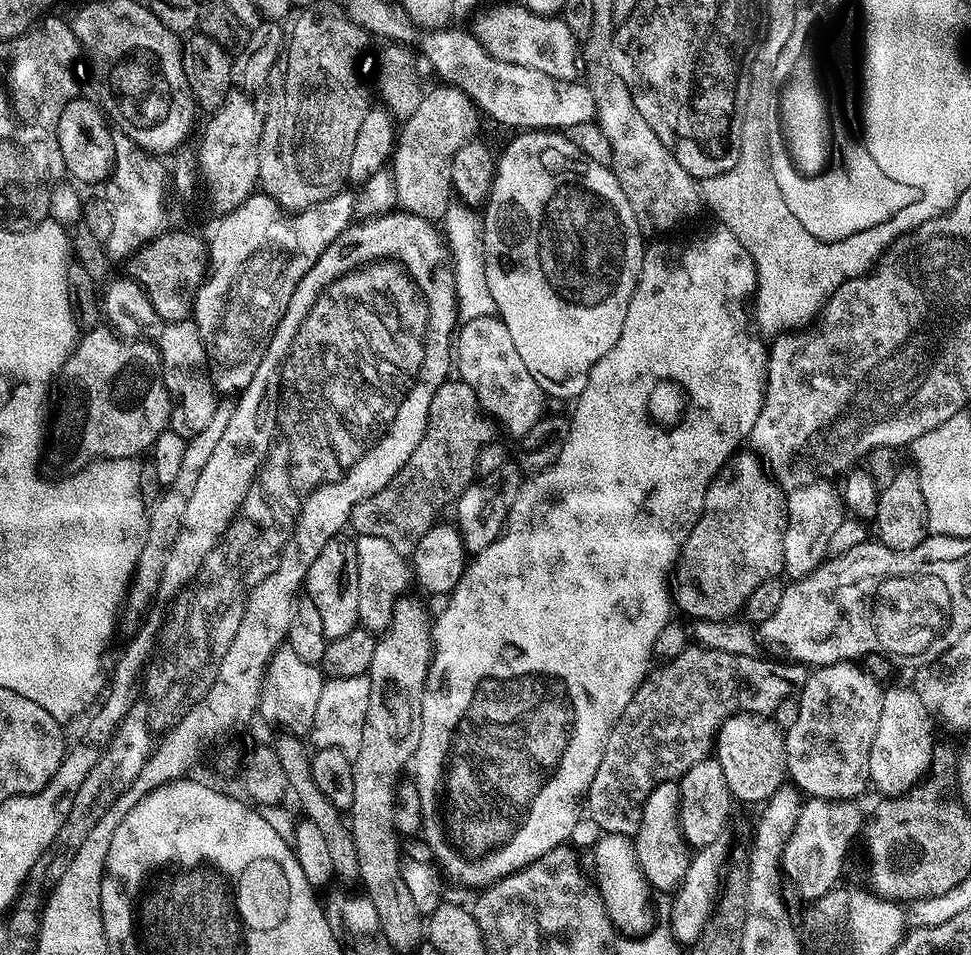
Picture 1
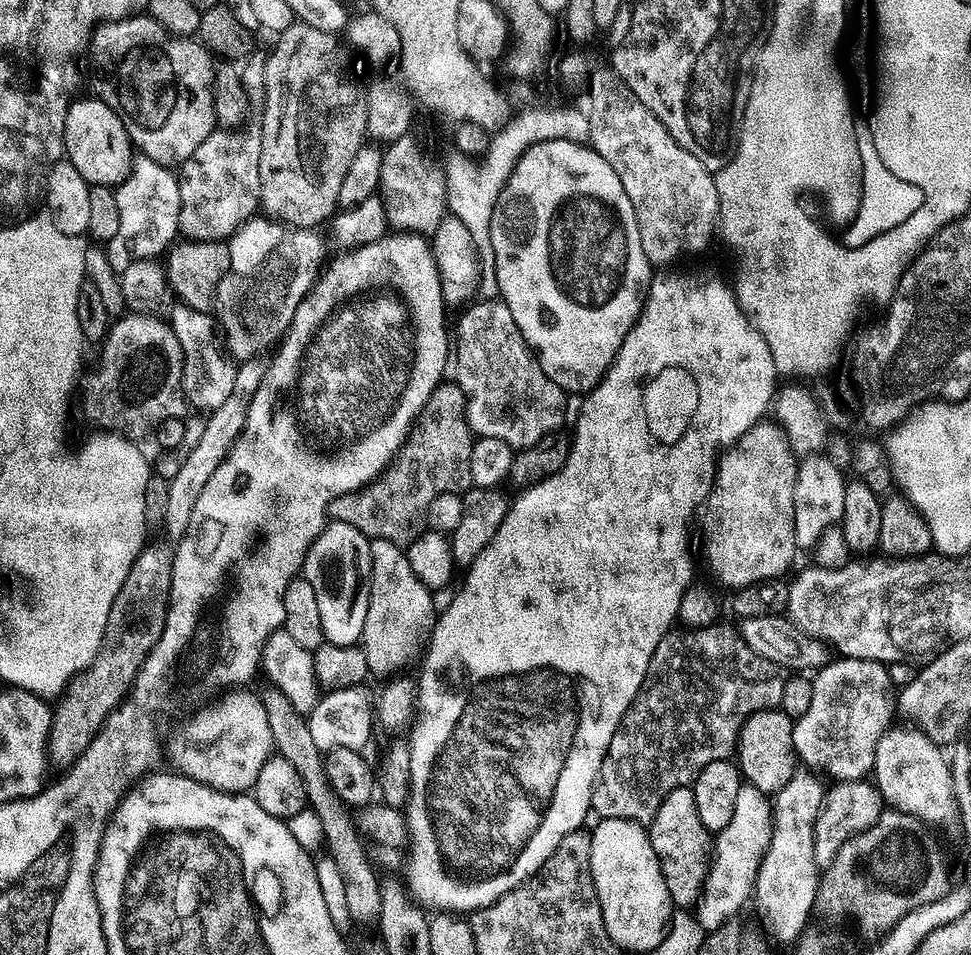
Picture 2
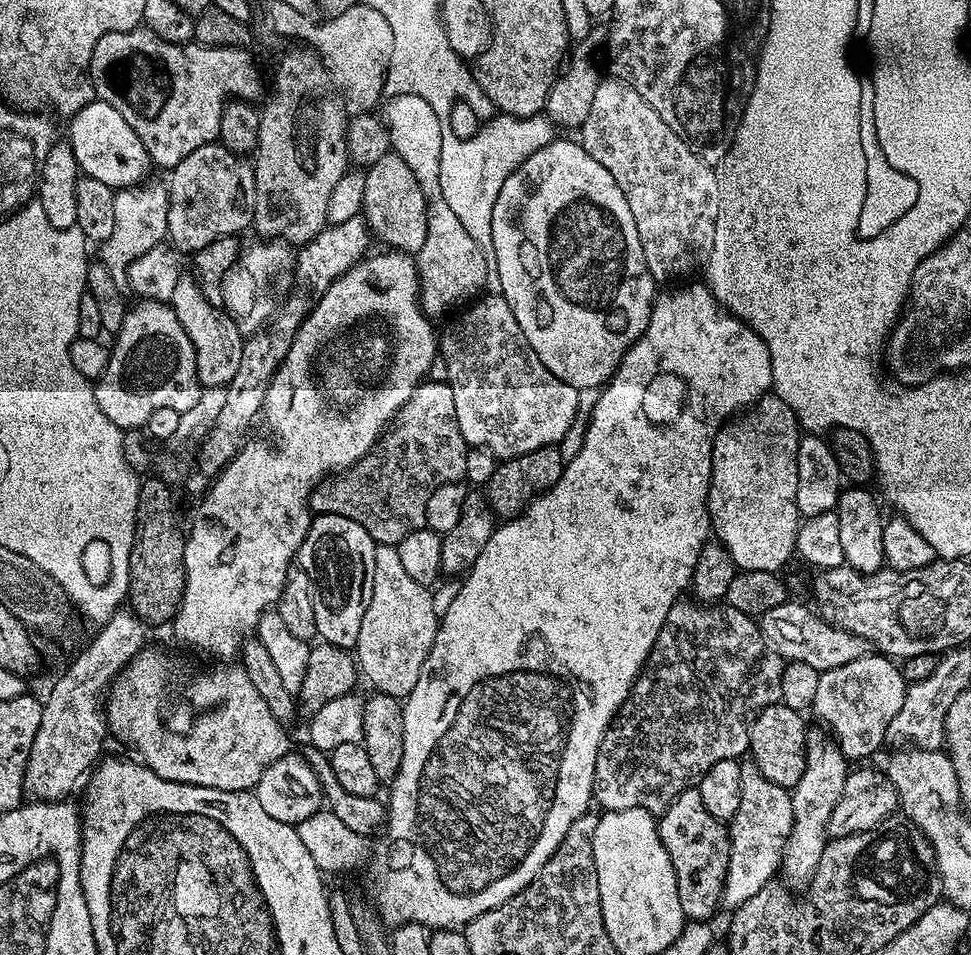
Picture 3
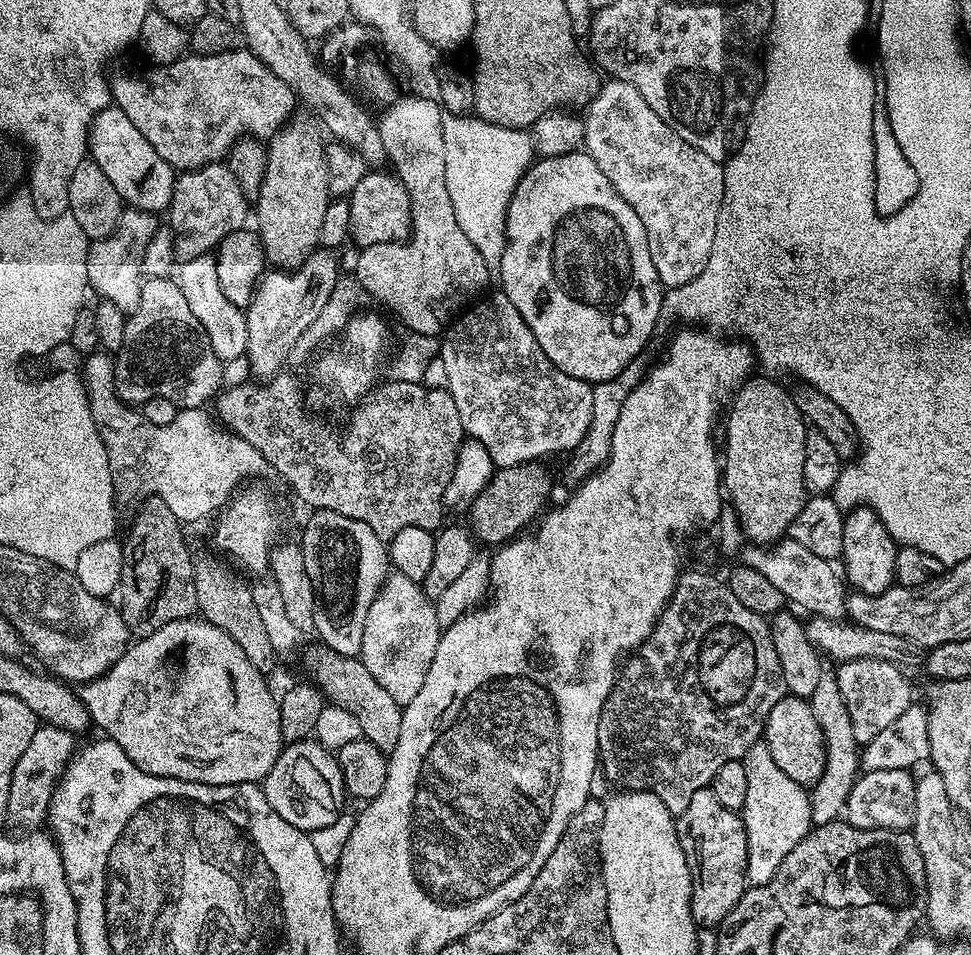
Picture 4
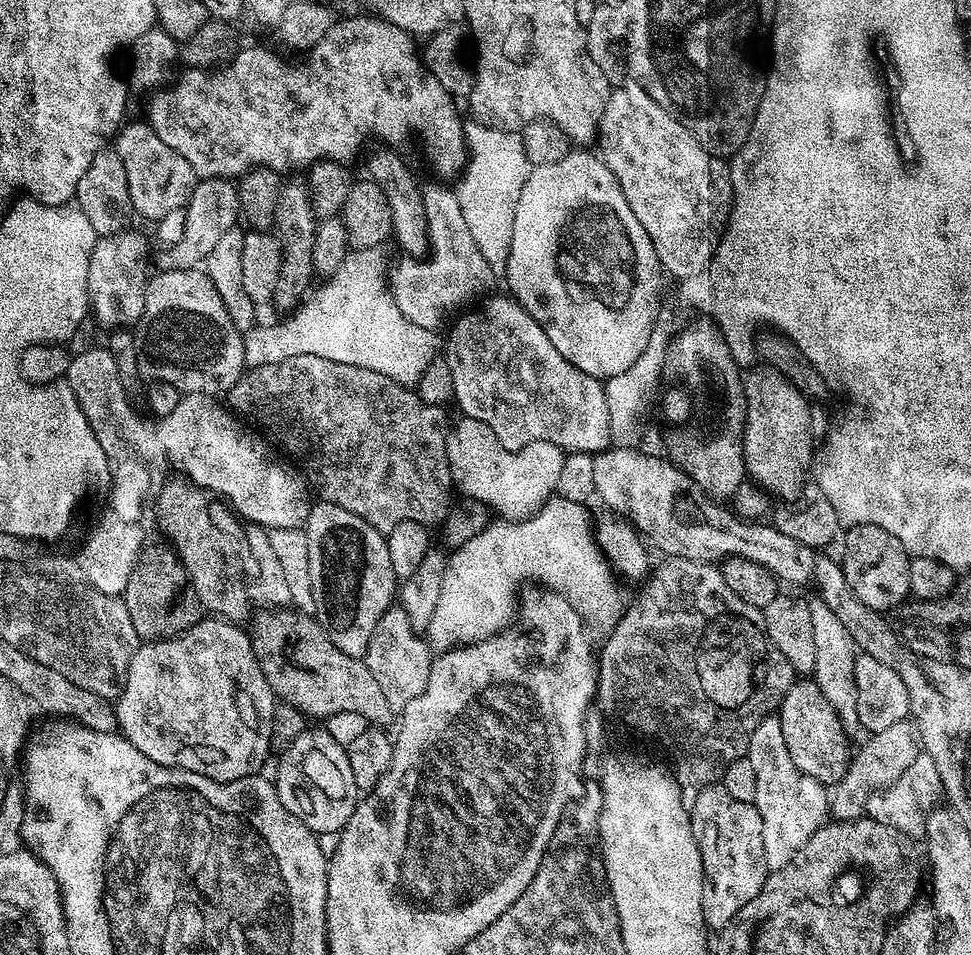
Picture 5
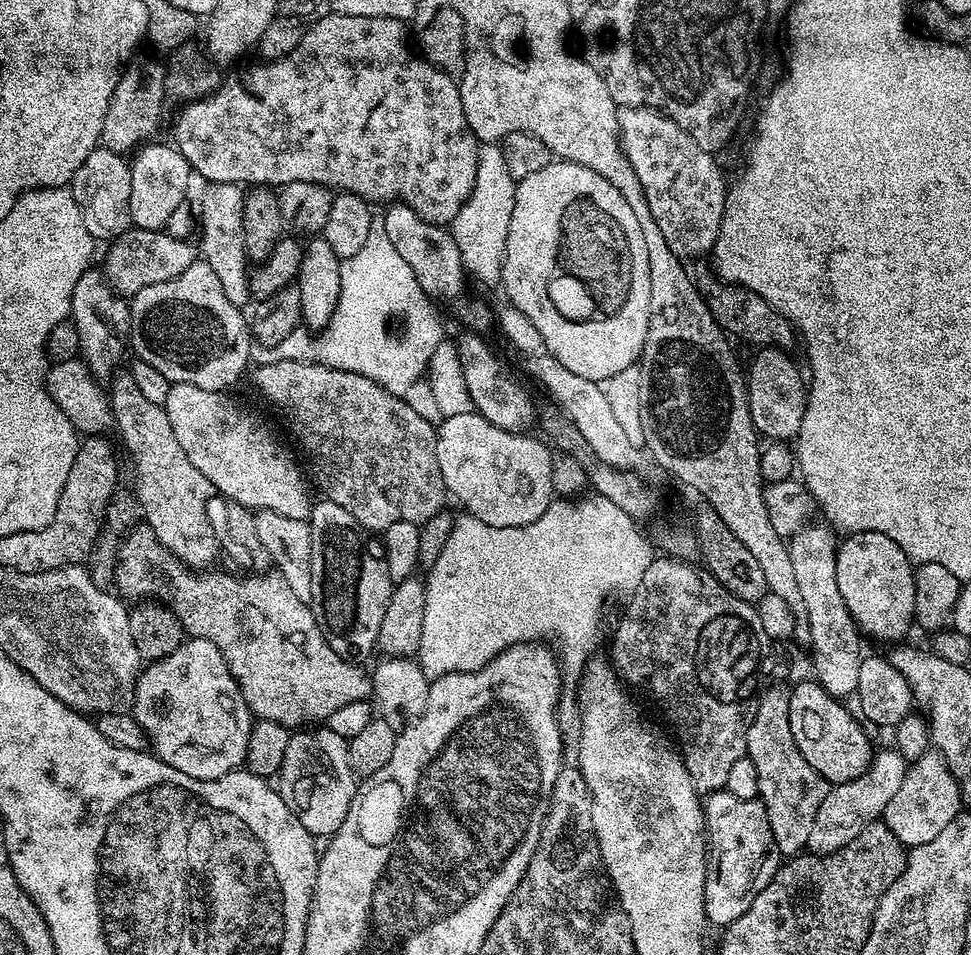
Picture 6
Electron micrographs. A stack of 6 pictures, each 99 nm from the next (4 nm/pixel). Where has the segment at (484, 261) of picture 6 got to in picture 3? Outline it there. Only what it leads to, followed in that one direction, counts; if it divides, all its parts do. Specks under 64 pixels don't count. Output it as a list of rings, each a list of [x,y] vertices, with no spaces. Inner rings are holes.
[[[493,115],[492,119],[481,123],[473,137],[463,140],[451,130],[442,134],[441,186],[447,205],[458,214],[470,237],[480,248],[492,247],[492,211],[506,178],[514,174],[530,154],[554,139],[554,125],[547,115],[506,116]]]

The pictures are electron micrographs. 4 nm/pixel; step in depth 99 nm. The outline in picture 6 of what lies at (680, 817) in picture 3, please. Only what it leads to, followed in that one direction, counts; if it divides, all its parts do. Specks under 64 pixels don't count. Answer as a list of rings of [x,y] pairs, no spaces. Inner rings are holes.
[[[721,790],[707,793],[702,807],[706,837],[704,919],[709,925],[727,926],[750,910],[750,902],[779,870],[782,854],[776,849],[766,806],[759,798],[734,798],[734,794]]]

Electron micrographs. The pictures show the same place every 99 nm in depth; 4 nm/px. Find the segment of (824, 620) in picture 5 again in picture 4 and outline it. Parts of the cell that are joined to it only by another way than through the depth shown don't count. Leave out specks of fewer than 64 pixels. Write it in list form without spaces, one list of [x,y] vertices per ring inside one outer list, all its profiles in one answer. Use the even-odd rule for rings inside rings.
[[[826,674],[822,678],[818,678],[818,690],[814,690],[810,703],[818,726],[824,731],[824,749],[826,750],[826,762],[822,774],[810,788],[812,822],[813,825],[828,824],[832,820],[841,819],[842,813],[845,811],[847,796],[861,771],[861,749],[854,738],[854,730],[850,726],[850,714],[846,710],[846,702],[838,690],[835,675]]]

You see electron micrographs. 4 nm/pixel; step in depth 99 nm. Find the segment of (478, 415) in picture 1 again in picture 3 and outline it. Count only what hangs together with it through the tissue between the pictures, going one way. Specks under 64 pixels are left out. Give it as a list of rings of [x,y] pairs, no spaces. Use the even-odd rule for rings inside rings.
[[[429,379],[414,390],[414,394],[400,407],[396,419],[381,435],[377,445],[368,455],[363,456],[354,467],[341,472],[329,484],[315,489],[310,497],[313,513],[338,514],[342,518],[350,518],[350,522],[358,522],[366,534],[377,544],[400,544],[406,534],[419,528],[428,527],[426,508],[430,496],[440,484],[463,481],[467,474],[466,458],[470,446],[462,438],[462,430],[458,430],[458,418],[454,408],[454,390],[442,380]]]

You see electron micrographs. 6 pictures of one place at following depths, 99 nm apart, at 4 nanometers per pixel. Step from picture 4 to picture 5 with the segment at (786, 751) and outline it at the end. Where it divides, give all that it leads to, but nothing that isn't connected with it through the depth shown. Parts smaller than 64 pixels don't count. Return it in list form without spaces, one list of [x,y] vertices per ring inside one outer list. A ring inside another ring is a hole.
[[[800,678],[786,690],[784,700],[778,707],[782,738],[786,738],[786,750],[790,750],[790,758],[794,758],[794,766],[802,770],[802,774],[810,774],[820,784],[831,786],[842,779],[854,755],[848,749],[849,733],[844,731],[842,722],[826,702],[822,690],[816,685],[815,679]]]

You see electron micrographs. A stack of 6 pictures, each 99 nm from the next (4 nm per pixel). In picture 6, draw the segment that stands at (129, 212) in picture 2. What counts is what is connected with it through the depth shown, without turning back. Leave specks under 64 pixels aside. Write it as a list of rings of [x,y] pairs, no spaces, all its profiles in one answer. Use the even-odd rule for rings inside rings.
[[[89,267],[82,278],[78,278],[78,286],[74,286],[72,295],[70,322],[80,335],[80,356],[83,361],[98,381],[107,381],[117,371],[119,364],[116,363],[119,362],[124,348],[126,352],[125,337],[130,332],[132,310],[129,301],[113,290],[108,283],[108,277],[99,267]]]

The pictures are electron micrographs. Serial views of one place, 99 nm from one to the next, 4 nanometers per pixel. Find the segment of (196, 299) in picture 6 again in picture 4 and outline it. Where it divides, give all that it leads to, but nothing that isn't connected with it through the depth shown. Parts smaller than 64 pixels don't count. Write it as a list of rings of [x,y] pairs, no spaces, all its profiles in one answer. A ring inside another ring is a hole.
[[[152,276],[151,278],[145,279],[142,283],[142,298],[138,302],[138,306],[132,313],[127,317],[127,324],[125,326],[125,340],[124,348],[126,352],[132,355],[132,364],[121,364],[117,363],[115,365],[116,371],[116,390],[124,403],[131,406],[143,406],[149,398],[152,396],[161,396],[162,398],[170,398],[170,402],[174,402],[177,409],[182,408],[198,408],[208,403],[221,391],[222,383],[220,384],[220,379],[223,378],[224,372],[222,369],[222,361],[216,357],[216,351],[210,346],[210,338],[206,334],[206,330],[202,322],[194,316],[194,310],[190,308],[190,302],[186,300],[186,294],[180,289],[179,283],[175,279],[168,280],[172,278],[165,278],[164,276]]]

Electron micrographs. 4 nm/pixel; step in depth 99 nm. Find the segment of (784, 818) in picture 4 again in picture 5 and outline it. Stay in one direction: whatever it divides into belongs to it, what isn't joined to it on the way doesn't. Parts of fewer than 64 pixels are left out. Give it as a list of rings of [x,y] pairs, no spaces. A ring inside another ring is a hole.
[[[769,714],[757,722],[749,736],[746,758],[753,764],[754,775],[758,778],[755,806],[762,818],[764,857],[769,869],[775,870],[786,866],[786,862],[790,862],[790,858],[794,858],[822,826],[829,813],[829,793],[825,785],[794,766],[794,758],[790,758],[790,750],[786,750],[786,738],[782,738],[779,715]]]

